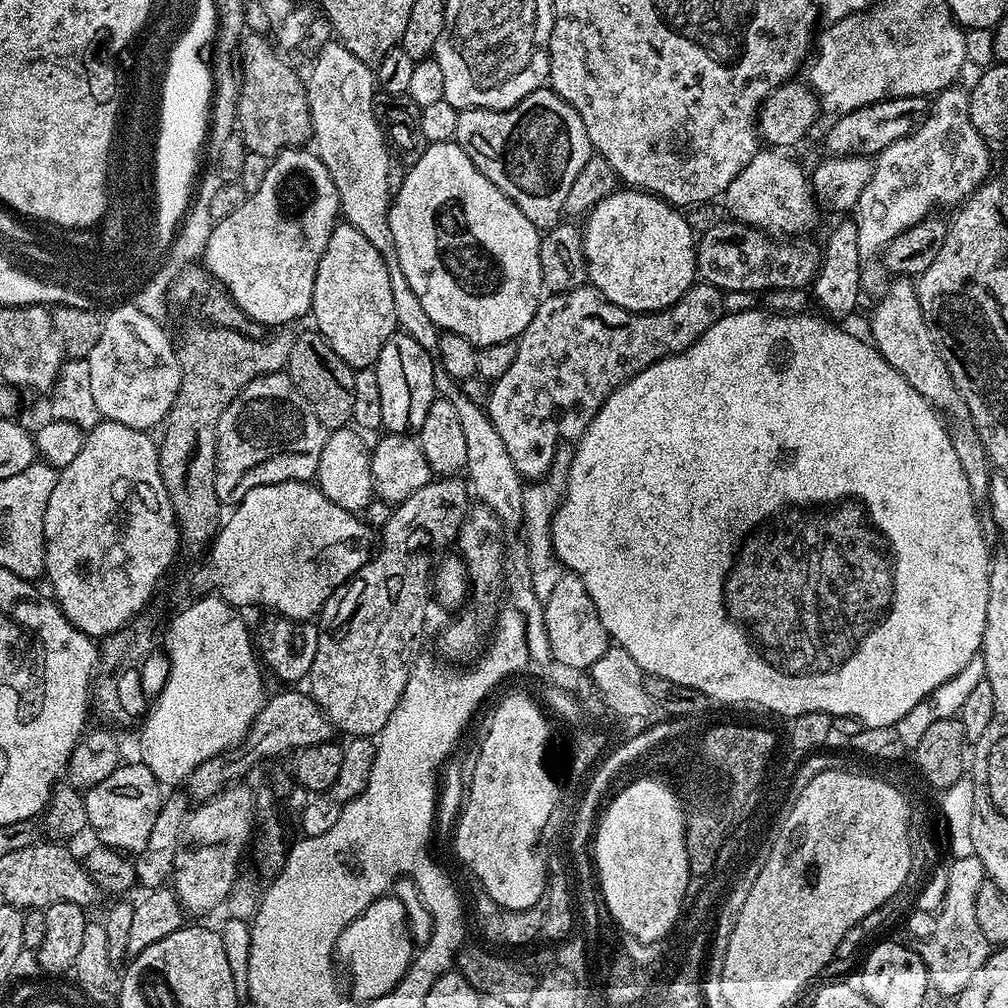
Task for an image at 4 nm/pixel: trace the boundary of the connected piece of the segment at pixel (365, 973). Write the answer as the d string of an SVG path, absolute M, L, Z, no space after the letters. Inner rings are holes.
M393 894L376 899L341 932L335 955L346 964L352 984L351 997L359 1003L384 997L401 981L412 964L414 947L406 920L406 906Z

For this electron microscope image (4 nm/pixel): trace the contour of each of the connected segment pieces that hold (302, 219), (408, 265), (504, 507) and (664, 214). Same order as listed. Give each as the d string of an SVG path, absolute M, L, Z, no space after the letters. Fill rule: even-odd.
M304 146L285 148L271 157L259 190L245 198L234 214L215 221L208 241L202 244L202 258L204 254L204 264L212 275L209 277L230 293L248 317L265 326L288 326L293 323L291 320L311 313L318 262L341 215L338 190L330 172L317 153L308 150Z
M454 142L429 143L425 147L421 156L405 171L400 188L394 192L388 216L390 230L394 236L394 246L398 250L398 262L401 263L406 281L410 284L411 290L414 290L414 294L418 296L418 301L422 304L424 311L429 314L440 330L462 334L462 338L470 338L470 342L480 348L490 346L494 342L516 340L523 332L527 332L536 313L536 307L542 299L544 288L542 268L538 262L541 233L532 225L530 218L526 218L526 214L522 214L522 210L514 206L511 198L502 194L502 190L498 190L498 186L494 186L494 182L490 182L486 174L476 169L474 162L470 162L468 155L458 145Z
M459 389L447 400L457 411L458 420L462 425L462 434L466 439L466 472L469 472L468 482L477 501L486 505L501 521L505 535L514 535L523 527L523 492L524 480L517 472L502 443L495 426L489 422L487 411L479 404L471 402L470 398Z
M633 187L624 191L628 192L617 190L602 198L583 221L587 283L602 293L611 304L622 306L627 312L660 312L678 302L678 298L682 298L682 294L686 294L686 290L697 279L694 232L692 236L691 226L684 221L685 213L659 196Z

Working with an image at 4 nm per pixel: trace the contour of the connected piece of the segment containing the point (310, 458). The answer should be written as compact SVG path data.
M271 372L268 376L259 376L251 380L236 395L234 402L226 406L218 422L214 490L221 505L235 506L248 490L263 484L286 483L288 480L311 481L320 471L322 446L326 446L328 433L287 374Z

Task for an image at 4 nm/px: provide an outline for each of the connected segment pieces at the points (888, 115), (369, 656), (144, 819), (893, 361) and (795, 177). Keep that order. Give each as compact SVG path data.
M899 96L893 100L879 100L873 104L862 106L853 112L845 112L832 124L824 144L833 157L866 156L875 157L876 153L886 150L898 138L908 136L917 124L924 121L930 107L929 97Z
M455 475L429 480L422 490L410 494L401 504L395 505L392 517L384 524L384 549L361 565L339 593L336 605L328 621L319 629L317 653L314 655L310 673L310 695L327 714L333 729L349 732L349 737L375 737L386 726L394 706L404 693L408 677L414 671L412 659L420 648L420 635L424 632L424 619L428 616L430 603L430 573L434 568L432 540L440 548L455 541L460 527L468 517L470 488Z
M124 762L114 770L114 774L110 774L110 778L102 778L102 782L87 789L83 798L87 827L96 831L96 836L100 839L97 841L103 847L114 848L125 854L135 854L142 850L142 846L146 846L150 829L154 826L154 818L158 818L162 785L144 763Z
M908 278L893 280L893 284L881 294L880 301L873 306L872 317L868 320L874 347L880 351L882 358L886 358L886 362L890 362L890 366L894 366L894 370L898 370L898 374L902 374L910 382L910 386L914 386L914 390L918 390L918 394L922 394L922 398L926 398L933 408L947 417L950 424L952 419L951 427L954 429L952 445L958 454L958 462L962 462L962 470L966 470L966 482L970 482L970 494L976 517L980 519L981 528L991 529L993 527L992 507L988 497L990 461L984 453L970 410L954 382L952 368L946 362L942 362L942 354L938 354L934 346L934 338L930 338L930 330L926 330L915 283Z
M761 150L734 178L726 193L732 199L731 215L753 228L800 232L816 220L817 203L810 191L810 180L794 161L780 150Z

